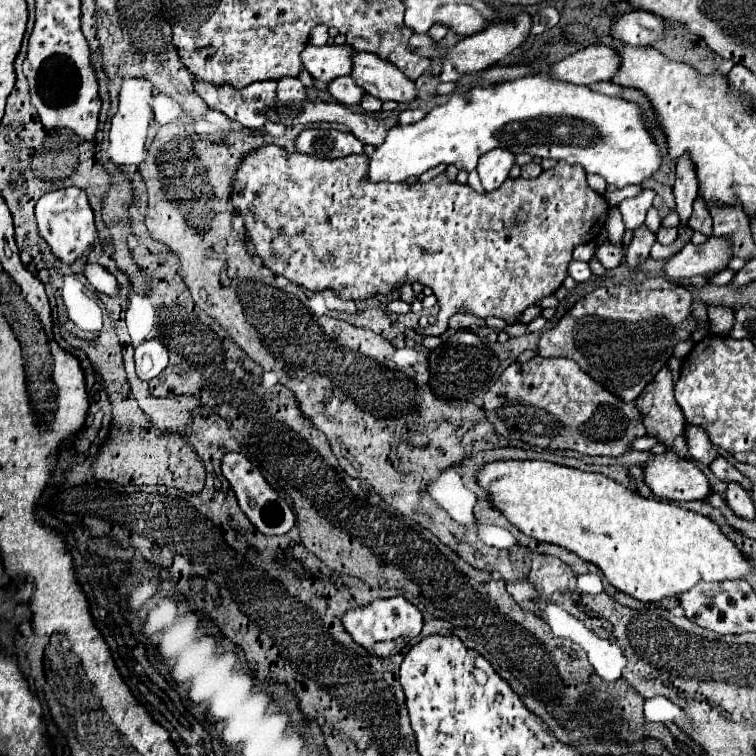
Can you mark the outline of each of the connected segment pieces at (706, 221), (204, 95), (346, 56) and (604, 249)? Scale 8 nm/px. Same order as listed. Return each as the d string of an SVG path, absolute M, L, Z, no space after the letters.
M697 196L694 201L693 212L688 221L688 225L693 230L699 230L703 234L706 234L708 239L713 236L712 218L706 208L706 204L704 204L704 200L700 196Z
M194 78L196 94L214 110L220 110L230 120L240 122L246 128L260 130L266 122L266 108L276 102L276 82L254 82L242 90L230 84L214 84Z
M308 44L300 54L304 68L322 82L332 82L334 78L350 74L350 46L314 46Z
M606 244L606 246L600 246L600 262L604 264L606 270L612 270L616 266L620 266L620 262L624 262L624 252L622 252L622 246L612 246L612 244Z

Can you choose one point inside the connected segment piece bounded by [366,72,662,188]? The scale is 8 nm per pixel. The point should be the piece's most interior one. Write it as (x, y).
(606, 136)

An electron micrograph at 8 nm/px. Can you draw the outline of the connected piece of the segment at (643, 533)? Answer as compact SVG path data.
M500 460L484 464L476 472L476 482L486 492L490 506L500 510L522 534L538 542L562 546L582 560L596 564L616 590L642 602L676 596L678 592L690 590L700 580L740 580L752 568L750 560L744 558L740 550L722 534L722 530L706 516L664 500L642 498L634 490L624 488L622 484L596 472L582 472L544 460Z

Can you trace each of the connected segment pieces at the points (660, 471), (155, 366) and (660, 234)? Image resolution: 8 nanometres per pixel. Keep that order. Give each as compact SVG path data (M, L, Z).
M674 452L652 454L644 464L644 482L666 500L704 500L710 494L708 478L688 458Z
M146 340L140 346L136 346L136 374L140 380L152 380L158 376L168 362L168 352L158 340Z
M660 226L660 230L656 232L656 240L660 244L672 244L676 240L676 236L678 236L678 228L664 228L664 226Z

